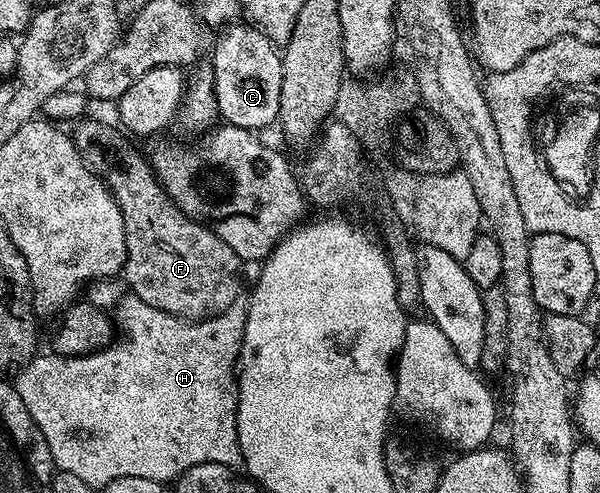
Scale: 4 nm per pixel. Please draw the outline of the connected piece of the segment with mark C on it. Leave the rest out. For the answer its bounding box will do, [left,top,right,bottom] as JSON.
[209,22,281,130]

